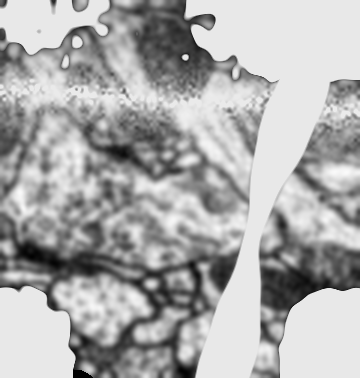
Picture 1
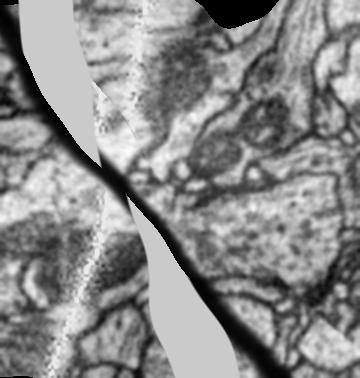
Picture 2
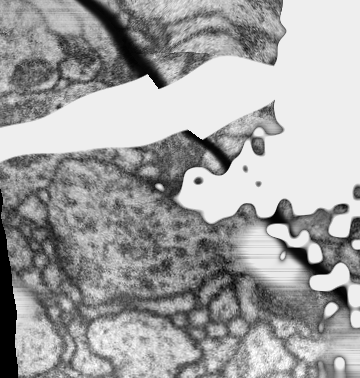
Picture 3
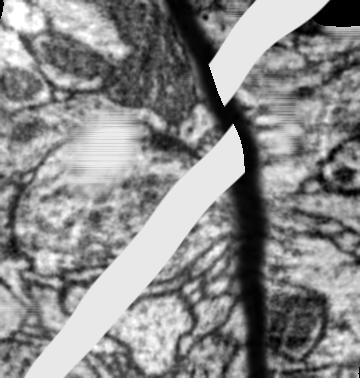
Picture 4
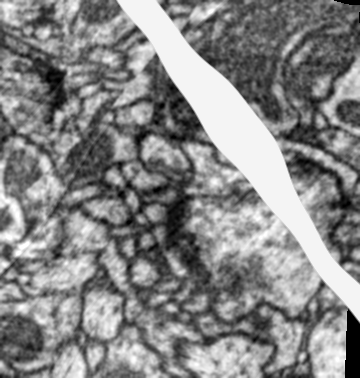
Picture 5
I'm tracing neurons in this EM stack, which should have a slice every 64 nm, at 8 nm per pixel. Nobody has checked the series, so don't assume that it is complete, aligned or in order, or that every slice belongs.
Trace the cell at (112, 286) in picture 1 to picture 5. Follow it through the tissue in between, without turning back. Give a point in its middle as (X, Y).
(234, 369)

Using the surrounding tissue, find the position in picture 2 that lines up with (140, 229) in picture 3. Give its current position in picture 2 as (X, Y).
(250, 239)

